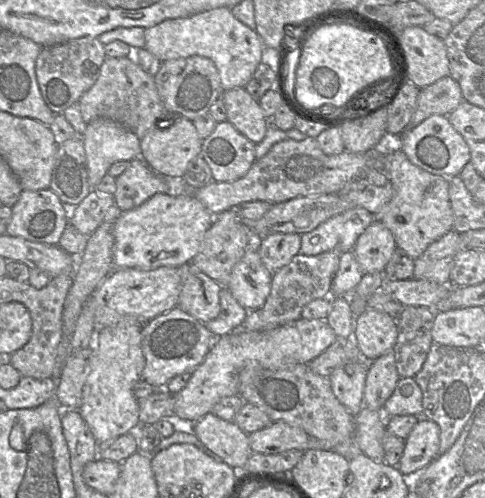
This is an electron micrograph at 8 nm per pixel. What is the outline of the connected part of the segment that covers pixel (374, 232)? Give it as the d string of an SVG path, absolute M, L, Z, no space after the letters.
M376 219L358 237L352 249L363 275L383 273L396 250L397 246L392 232Z

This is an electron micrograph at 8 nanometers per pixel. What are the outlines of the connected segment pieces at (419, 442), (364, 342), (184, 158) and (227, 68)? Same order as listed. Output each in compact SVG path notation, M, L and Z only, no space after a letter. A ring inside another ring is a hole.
M420 417L405 440L397 468L407 478L414 478L439 456L439 445L439 426L432 420Z
M367 308L355 318L353 340L367 361L391 351L397 335L396 319L387 313Z
M172 115L171 125L164 125L162 120L148 130L140 142L140 157L158 174L165 177L182 178L189 163L201 155L203 139L199 135L194 122L182 115Z
M218 7L146 28L144 48L162 62L196 55L209 58L218 70L224 91L247 85L261 63L264 45L257 32L236 19L230 8Z

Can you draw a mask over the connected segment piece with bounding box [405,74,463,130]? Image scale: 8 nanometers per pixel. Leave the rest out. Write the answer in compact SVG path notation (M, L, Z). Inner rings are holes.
M450 76L420 89L416 109L405 130L410 130L432 115L448 116L463 101L459 84Z

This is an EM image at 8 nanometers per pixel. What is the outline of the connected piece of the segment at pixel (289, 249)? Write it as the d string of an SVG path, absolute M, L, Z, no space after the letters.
M274 233L259 238L257 251L263 265L271 272L275 272L299 253L300 244L300 234Z

